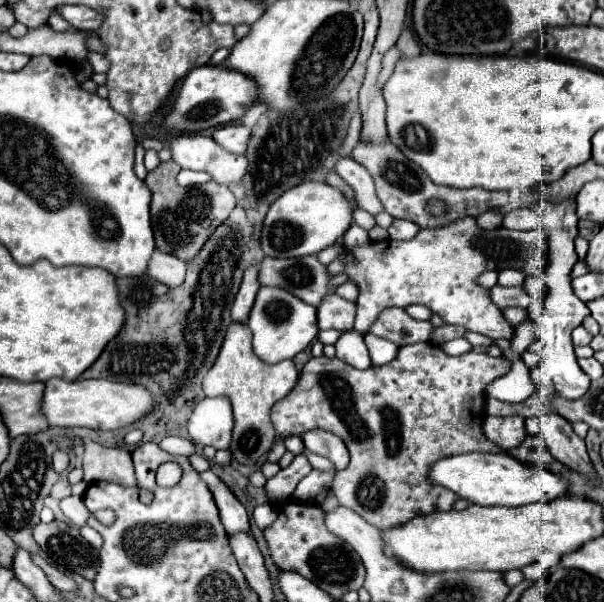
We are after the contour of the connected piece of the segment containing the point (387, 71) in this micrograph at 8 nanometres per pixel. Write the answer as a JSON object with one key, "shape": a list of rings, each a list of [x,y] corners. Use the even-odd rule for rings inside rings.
{"shape":[[[391,48],[385,56],[383,56],[383,70],[381,70],[381,74],[379,74],[379,86],[383,86],[387,80],[389,80],[389,76],[393,74],[393,70],[395,70],[395,62],[401,58],[401,52],[399,52],[399,48]]]}

